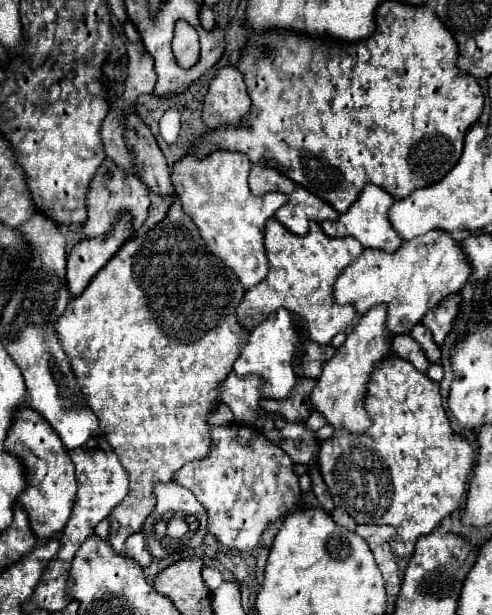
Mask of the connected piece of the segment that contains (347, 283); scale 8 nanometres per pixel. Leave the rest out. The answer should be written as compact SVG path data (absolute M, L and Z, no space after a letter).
M432 229L432 233L424 233L424 237L414 237L412 241L406 241L400 249L396 249L396 253L384 253L384 249L364 249L362 255L356 261L352 261L352 265L348 265L348 269L344 269L338 277L338 281L334 283L334 299L340 303L352 301L358 313L364 313L366 309L370 309L378 303L384 303L388 307L390 333L392 335L410 333L412 325L422 321L422 317L430 309L430 299L432 299L432 305L436 301L440 303L450 293L458 293L470 279L470 265L464 257L464 249L460 249L460 245L462 243L452 241L452 237L448 237L448 233L436 233L436 229Z

